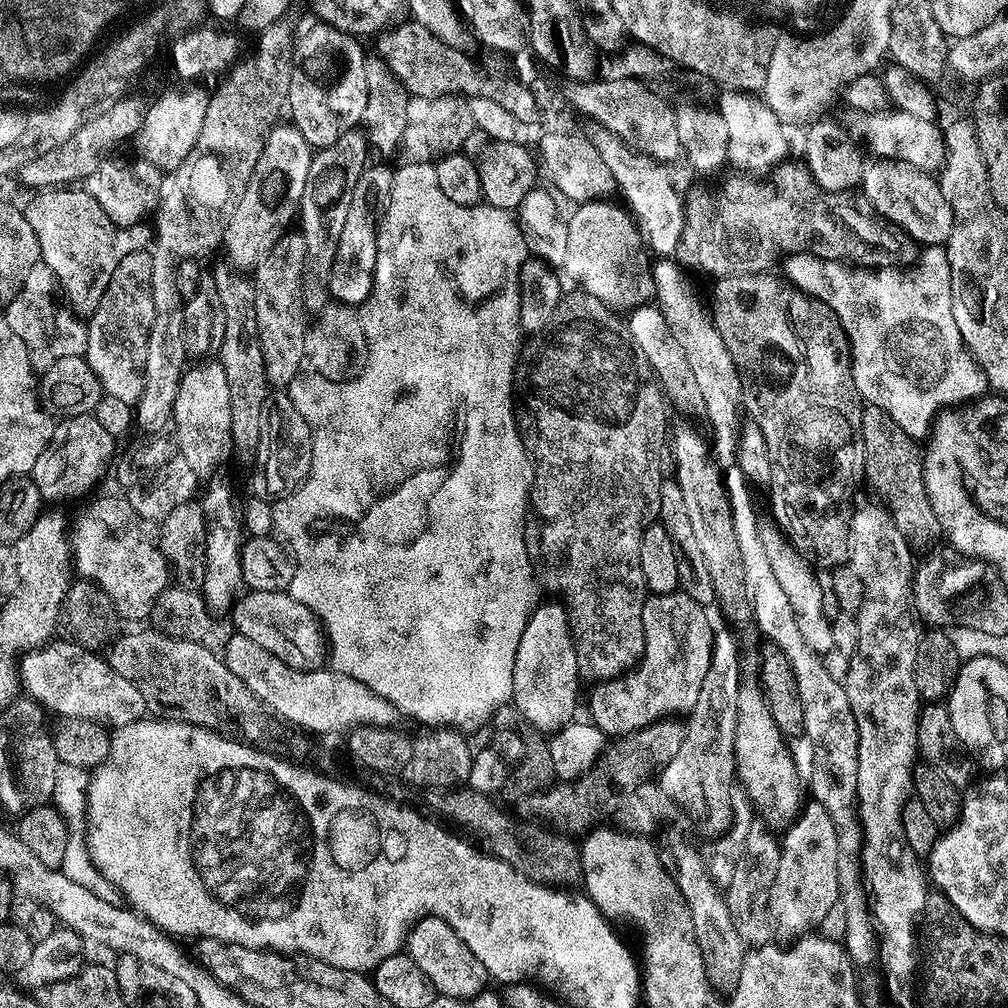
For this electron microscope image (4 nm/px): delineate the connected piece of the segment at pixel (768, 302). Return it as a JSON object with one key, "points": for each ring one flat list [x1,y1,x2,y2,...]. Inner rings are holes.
{"points":[[771,271,746,274,745,276,722,277,715,281,712,292,714,302,714,323,718,334,726,342,726,350,730,350,730,358,734,358,734,366,740,375,740,390,742,393,742,408,747,419,753,420,762,430,762,438,766,438,766,454,770,456,770,474,772,483,772,516,777,528,784,533,789,544,805,558,811,558,817,565,840,566,845,563,848,554,848,487,851,484,861,483,864,470,864,451,860,448,856,439,860,427,861,401,856,390,852,386,850,375,850,360,846,355,846,337,844,329,840,327,840,321,832,315,828,305,821,300,814,300,807,292,793,288,783,275,774,276]]}

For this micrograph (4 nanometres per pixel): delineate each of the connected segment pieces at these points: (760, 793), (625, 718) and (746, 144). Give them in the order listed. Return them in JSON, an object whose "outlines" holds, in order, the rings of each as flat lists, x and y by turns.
{"outlines":[[[745,675,740,681,736,703,736,780,748,796,755,815,772,830,787,828,806,803,806,788,800,785,800,772,787,743,774,718,770,718,764,689,757,677]],[[679,590,671,592,670,594,662,594,661,596,649,595,644,602,644,609,642,610,642,626,644,627,644,657,640,659,639,664,632,669,631,672,617,676,614,680,605,680,597,683,596,688,592,692,592,697,588,700,588,712,591,723,595,724,598,730,602,730,605,737,619,738,626,736,630,732,637,732,639,728,644,728,648,724,652,724,655,720,662,720,665,718,680,718,685,714,694,710,694,702,698,702,698,693,702,691,702,681,706,679,706,670,710,670,710,662,712,661,712,637,714,635,714,627,708,621,705,605,694,602,694,598,690,598,685,592]],[[726,90,722,94,720,104,718,103,718,111,726,122,726,134,730,134,728,164,744,174,768,174,777,166,785,163,789,159,788,136,784,133,786,125,778,118,778,114,774,114,774,110,770,110,770,106,765,104,763,99,751,91]]]}

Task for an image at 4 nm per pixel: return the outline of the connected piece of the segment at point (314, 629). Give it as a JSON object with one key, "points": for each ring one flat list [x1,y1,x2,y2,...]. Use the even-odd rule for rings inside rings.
{"points":[[249,591,237,599,230,609,230,617,239,635,262,646,291,669,310,672,325,665,328,658,327,636,320,619,308,606,287,591]]}

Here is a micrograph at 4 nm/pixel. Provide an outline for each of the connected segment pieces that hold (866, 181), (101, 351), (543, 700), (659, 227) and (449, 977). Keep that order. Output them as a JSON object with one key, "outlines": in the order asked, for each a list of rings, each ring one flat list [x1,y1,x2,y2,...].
{"outlines":[[[876,158,864,169,862,193,869,200,871,211,883,218,893,229,907,234,920,246,944,246,952,236,954,214,950,210,950,202,946,202,946,194,942,194,939,179,931,172,918,170,918,166,910,166,905,160,886,160]],[[145,250,128,254,118,262,110,286,102,294,94,314,87,321,88,345,84,351,90,370,98,374,103,395,136,405,144,389,144,367,148,354,150,326,154,326,154,298,150,268,152,253]],[[559,602,548,603,552,604,537,603,532,609,532,617,526,622,526,630,522,630,522,638,518,638,511,698,521,717,545,734,559,732,577,719,576,695,582,685,566,610]],[[596,127,598,128,590,132,592,144,598,150,598,154,602,154,602,162,606,162,610,174,615,178,618,192,624,195,623,203,630,209,645,245,657,257,675,257,676,247,683,234,685,197,681,190,679,192,676,189,676,184,668,173,669,165,658,160,651,160,649,156,636,151,609,128]],[[424,916,412,925,406,941,406,955,419,966,422,974,426,974,426,978,430,978,441,996,470,1000,485,991,487,984,484,983,490,980,486,966,470,954,470,946,466,946,466,942,454,934,452,927,437,916]]]}

